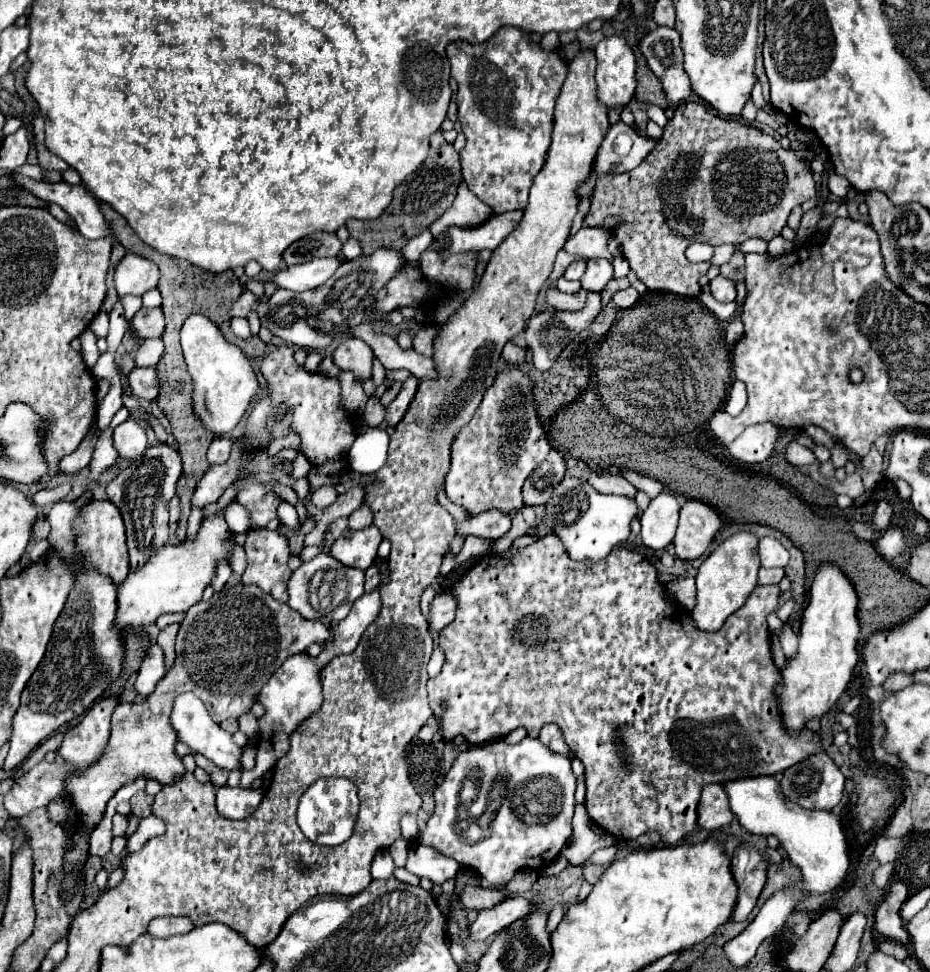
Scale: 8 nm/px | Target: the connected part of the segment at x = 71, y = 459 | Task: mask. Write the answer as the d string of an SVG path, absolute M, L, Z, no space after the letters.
M94 420L92 430L90 430L90 436L86 436L86 440L82 440L82 444L78 446L76 452L72 452L70 456L64 456L64 458L60 460L60 470L68 472L68 474L76 474L76 472L80 472L84 466L88 466L90 460L92 460L92 454L94 454L98 436L100 436L100 428L98 428L98 424L96 424L96 420Z

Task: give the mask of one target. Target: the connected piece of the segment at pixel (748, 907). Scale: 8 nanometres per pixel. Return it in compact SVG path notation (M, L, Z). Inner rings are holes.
M738 848L731 860L731 872L738 888L738 898L730 922L744 922L752 912L766 882L766 858L756 848Z

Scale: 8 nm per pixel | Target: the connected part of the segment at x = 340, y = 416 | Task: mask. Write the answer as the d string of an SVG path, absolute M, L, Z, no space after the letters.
M290 346L274 348L270 354L262 358L260 372L268 380L266 398L258 400L252 414L246 422L248 446L260 446L268 440L266 436L266 418L276 418L278 404L288 404L288 412L292 412L290 430L300 434L300 452L308 456L314 464L322 464L332 458L346 458L352 442L354 442L354 418L340 410L340 386L336 378L324 378L320 374L308 374L302 366L294 362L294 350Z

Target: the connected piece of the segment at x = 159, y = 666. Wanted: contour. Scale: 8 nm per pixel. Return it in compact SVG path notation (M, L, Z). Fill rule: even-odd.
M152 646L140 664L140 670L138 670L138 676L134 682L136 694L140 698L148 696L162 676L164 676L164 654L158 646Z

